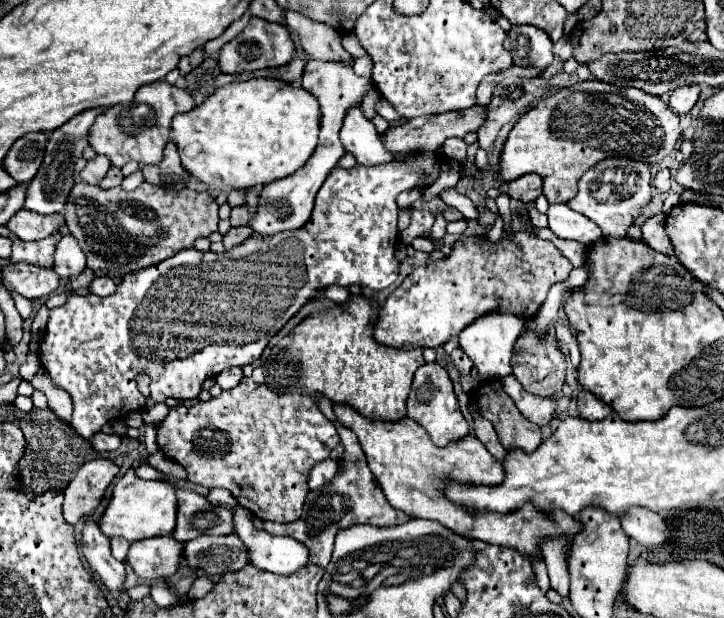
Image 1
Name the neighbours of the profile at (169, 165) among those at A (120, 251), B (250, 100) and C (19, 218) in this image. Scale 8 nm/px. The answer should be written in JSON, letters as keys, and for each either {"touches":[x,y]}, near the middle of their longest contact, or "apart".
{"A":{"touches":[163,185]},"B":{"touches":[181,159]},"C":"apart"}

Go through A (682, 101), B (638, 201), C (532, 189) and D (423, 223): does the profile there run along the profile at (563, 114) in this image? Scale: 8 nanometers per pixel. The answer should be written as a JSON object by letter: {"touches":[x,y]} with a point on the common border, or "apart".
{"A":{"touches":[673,111]},"B":{"touches":[602,161]},"C":{"touches":[528,173]},"D":"apart"}

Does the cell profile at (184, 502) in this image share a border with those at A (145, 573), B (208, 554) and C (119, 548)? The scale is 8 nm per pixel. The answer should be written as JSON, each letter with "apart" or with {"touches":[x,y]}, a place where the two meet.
{"A":{"touches":[176,539]},"B":{"touches":[209,535]},"C":"apart"}

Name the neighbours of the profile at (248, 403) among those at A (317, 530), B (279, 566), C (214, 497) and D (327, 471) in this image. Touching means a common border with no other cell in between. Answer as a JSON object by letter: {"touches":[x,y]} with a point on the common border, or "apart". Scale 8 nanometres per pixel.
{"A":{"touches":[328,418]},"B":{"touches":[246,509]},"C":{"touches":[229,491]},"D":{"touches":[311,470]}}

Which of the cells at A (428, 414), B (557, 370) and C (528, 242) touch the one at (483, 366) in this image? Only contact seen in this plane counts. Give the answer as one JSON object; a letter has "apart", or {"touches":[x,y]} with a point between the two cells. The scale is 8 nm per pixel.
{"A":"apart","B":{"touches":[513,353]},"C":{"touches":[490,313]}}

